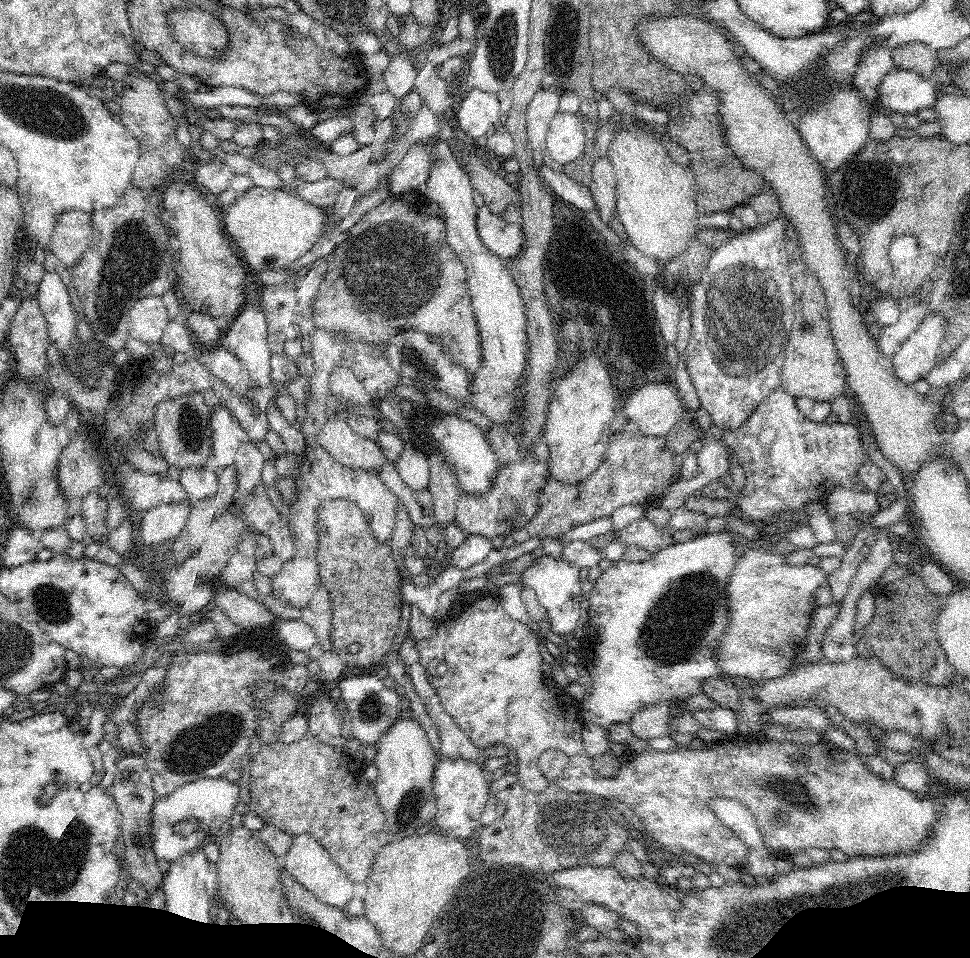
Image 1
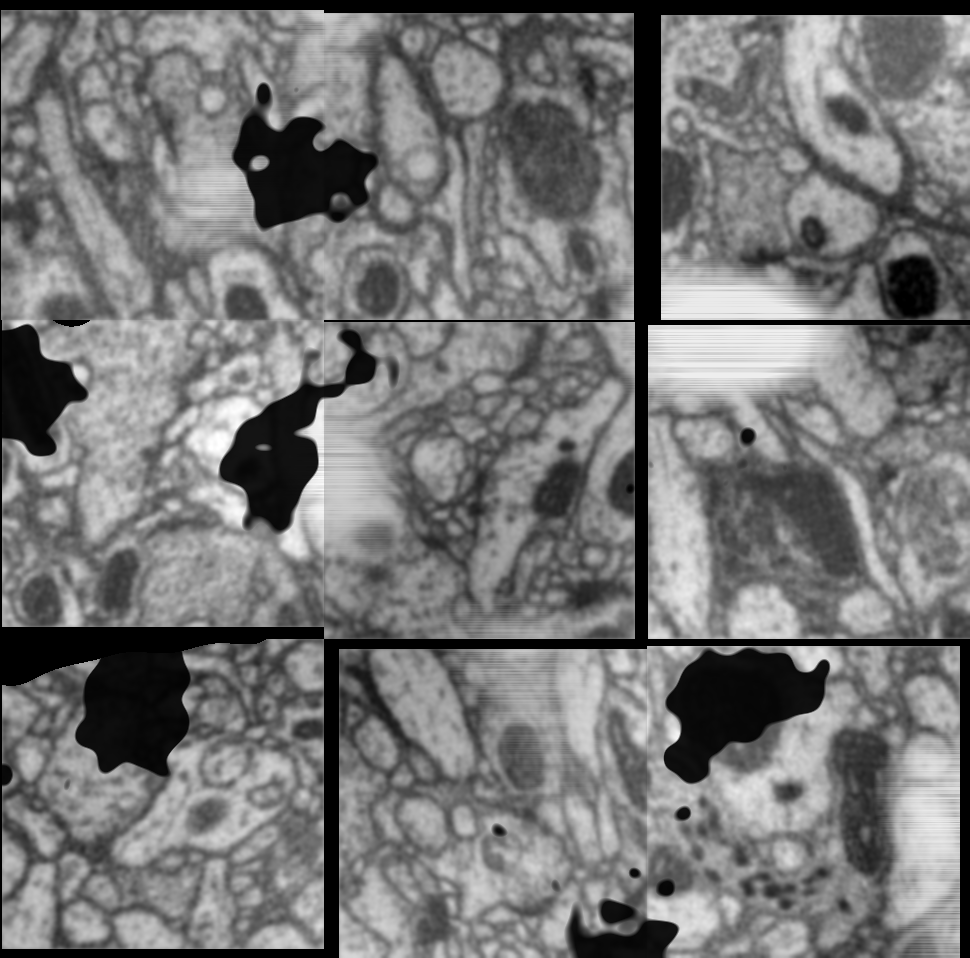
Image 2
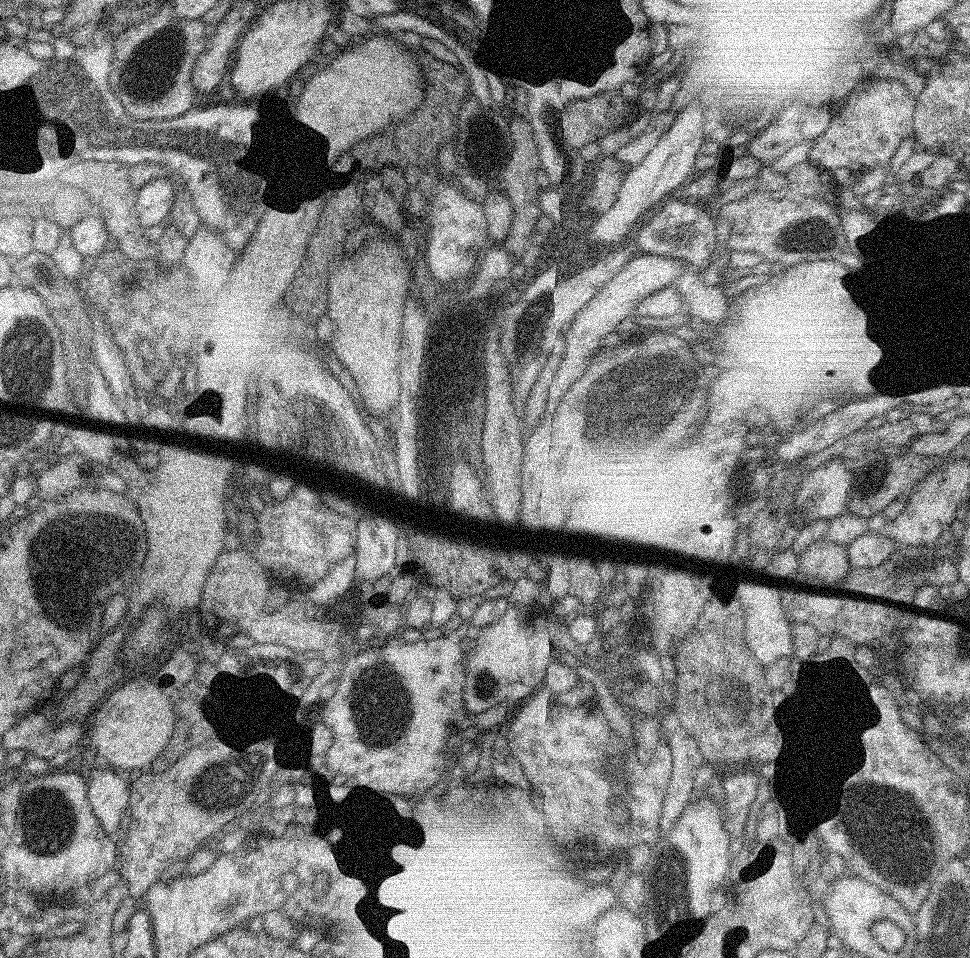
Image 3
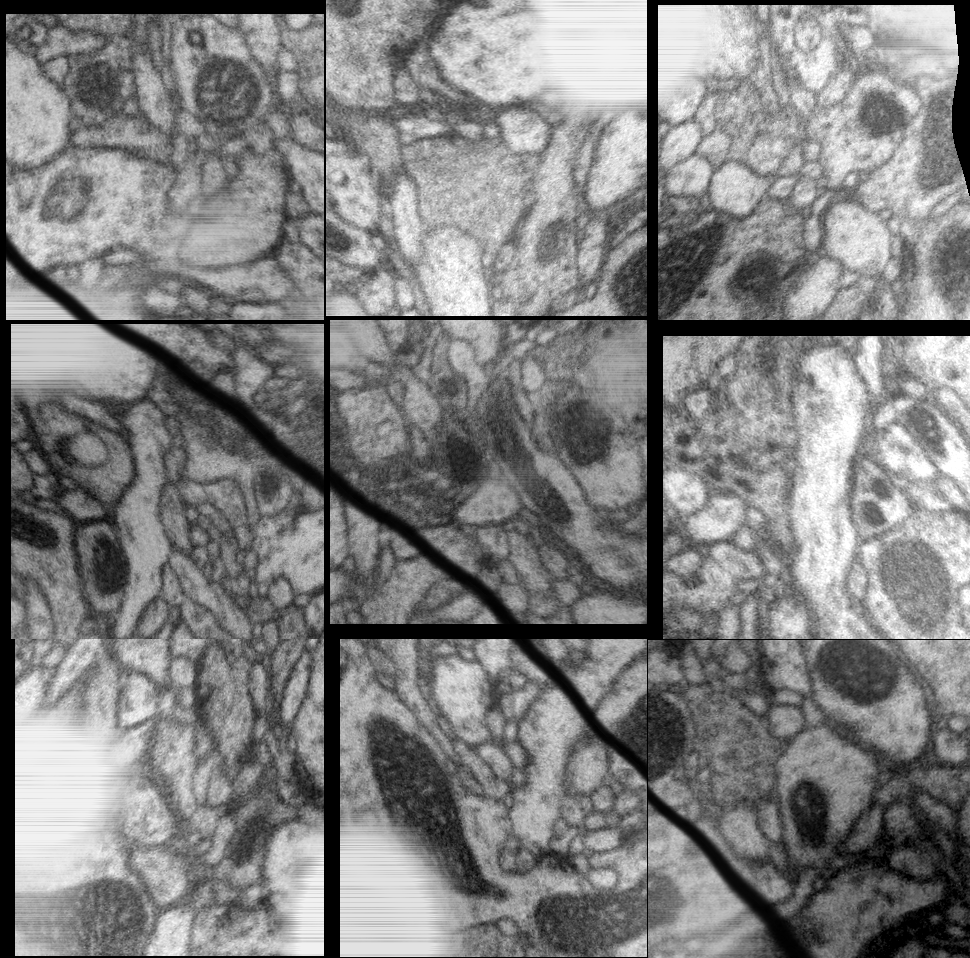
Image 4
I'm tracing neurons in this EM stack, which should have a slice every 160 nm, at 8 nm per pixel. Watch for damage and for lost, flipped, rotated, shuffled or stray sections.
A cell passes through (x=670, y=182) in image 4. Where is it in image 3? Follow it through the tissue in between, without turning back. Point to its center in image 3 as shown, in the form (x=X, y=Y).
(x=154, y=199)

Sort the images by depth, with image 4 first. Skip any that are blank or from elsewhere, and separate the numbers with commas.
4, 2, 1, 3

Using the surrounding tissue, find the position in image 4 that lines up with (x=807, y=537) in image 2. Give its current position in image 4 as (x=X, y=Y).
(x=433, y=461)

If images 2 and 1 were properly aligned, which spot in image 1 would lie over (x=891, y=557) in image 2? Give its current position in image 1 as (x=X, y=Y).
(x=699, y=352)

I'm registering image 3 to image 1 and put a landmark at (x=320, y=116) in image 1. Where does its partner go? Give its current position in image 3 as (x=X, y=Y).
(x=764, y=192)

